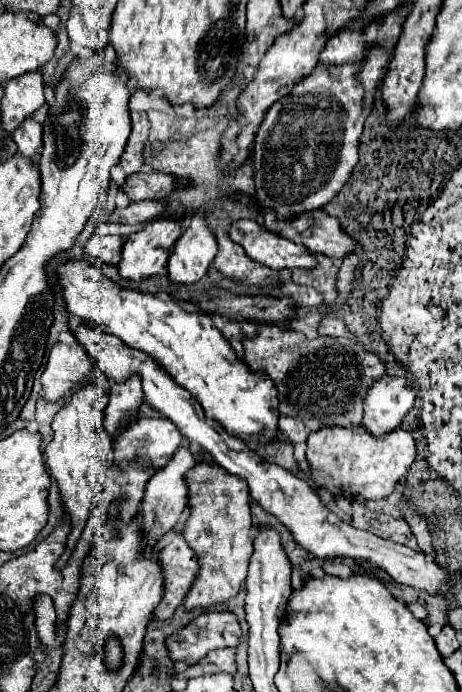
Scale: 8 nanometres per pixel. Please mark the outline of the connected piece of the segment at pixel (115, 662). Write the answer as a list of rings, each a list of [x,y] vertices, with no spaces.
[[[110,639],[108,645],[106,645],[106,663],[108,663],[110,669],[116,669],[122,663],[122,649],[116,643],[116,639],[114,641]]]

